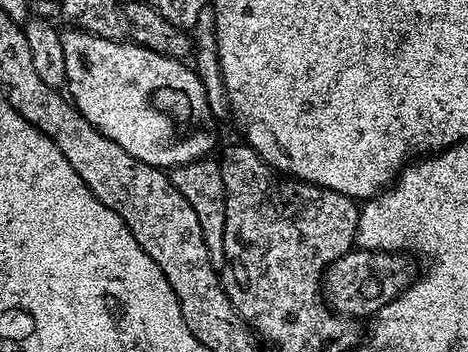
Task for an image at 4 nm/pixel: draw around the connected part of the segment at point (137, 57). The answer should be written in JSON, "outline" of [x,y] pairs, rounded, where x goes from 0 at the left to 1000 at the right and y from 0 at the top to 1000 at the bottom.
{"outline":[[[145,77],[145,85],[139,80],[130,91],[128,119],[141,156],[141,253],[158,278],[162,313],[186,344],[192,344],[209,375],[226,384],[226,395],[244,395],[244,406],[252,406],[252,418],[261,418],[261,429],[278,429],[286,440],[286,452],[303,452],[303,463],[353,486],[382,480],[389,469],[404,469],[408,457],[442,449],[451,438],[444,432],[453,423],[453,366],[444,352],[455,352],[457,335],[453,330],[453,313],[444,307],[440,259],[427,230],[427,210],[419,205],[408,182],[395,179],[391,170],[376,170],[372,165],[359,165],[355,156],[329,151],[312,134],[276,122],[274,116],[237,116],[235,111],[203,105],[190,94],[182,94],[177,82],[165,82],[160,77]]]}

